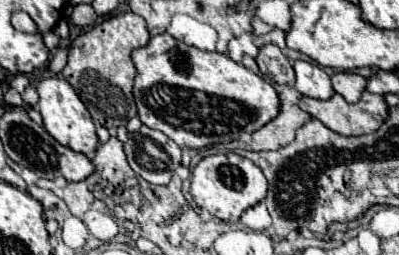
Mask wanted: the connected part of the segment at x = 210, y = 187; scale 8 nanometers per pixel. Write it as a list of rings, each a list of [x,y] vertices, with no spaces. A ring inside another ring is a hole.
[[[234,152],[208,156],[200,160],[200,164],[192,170],[192,190],[190,192],[194,196],[194,202],[200,208],[208,210],[212,216],[224,222],[230,222],[230,224],[236,224],[244,210],[262,202],[266,198],[266,190],[268,190],[268,182],[262,170],[254,162]]]

